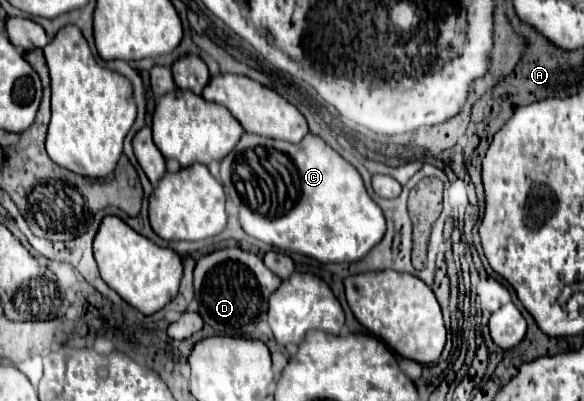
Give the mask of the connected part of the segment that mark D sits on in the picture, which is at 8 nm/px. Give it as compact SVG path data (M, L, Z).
M223 248L215 250L203 258L199 258L195 266L195 298L199 302L199 314L203 316L205 324L209 324L221 336L239 336L251 338L263 314L267 314L267 300L279 288L281 278L275 276L261 260L261 256L241 250L241 248Z

